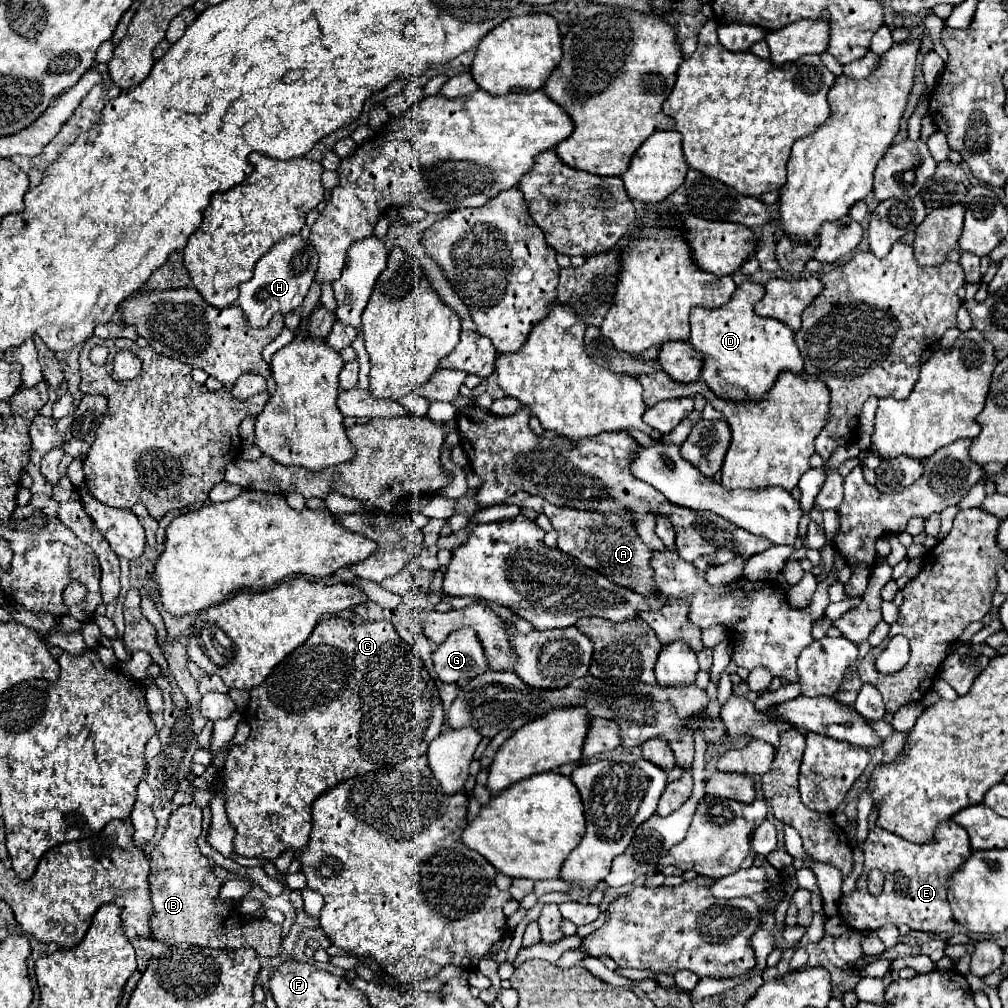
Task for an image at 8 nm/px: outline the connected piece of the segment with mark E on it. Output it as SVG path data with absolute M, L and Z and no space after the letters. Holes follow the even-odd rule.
M877 812L869 814L869 836L863 848L865 870L857 880L851 894L843 894L839 900L839 916L847 926L855 930L877 930L883 924L907 924L911 930L927 934L951 934L955 920L947 902L947 880L949 876L967 860L971 854L971 844L967 832L953 820L941 822L935 828L934 840L929 844L911 844L875 824ZM879 868L885 874L885 886L881 896L871 896L867 892L869 870Z

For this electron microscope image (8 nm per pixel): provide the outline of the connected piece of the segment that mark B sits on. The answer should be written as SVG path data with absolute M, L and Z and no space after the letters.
M195 804L173 810L161 842L151 852L149 890L153 904L151 936L167 946L183 942L209 948L253 948L263 958L281 954L281 924L243 916L233 900L221 900L217 878L209 858L201 854L197 838L201 834L201 808Z

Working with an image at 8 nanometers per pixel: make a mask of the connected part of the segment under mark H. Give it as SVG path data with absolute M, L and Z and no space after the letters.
M301 234L289 236L287 240L281 240L267 252L255 266L255 274L249 282L241 284L241 294L237 304L245 312L249 324L253 328L263 328L269 324L271 316L275 312L291 312L295 310L303 298L307 296L307 290L315 278L317 272L317 252L315 246L311 246L307 240L301 238Z

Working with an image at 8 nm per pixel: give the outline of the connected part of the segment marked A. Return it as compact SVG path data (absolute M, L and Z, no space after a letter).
M543 502L543 514L549 518L559 534L559 550L577 558L585 568L591 568L613 584L631 588L639 594L653 596L655 580L651 572L651 552L639 538L635 524L627 516L599 516L599 512L579 512L575 508L563 508Z

